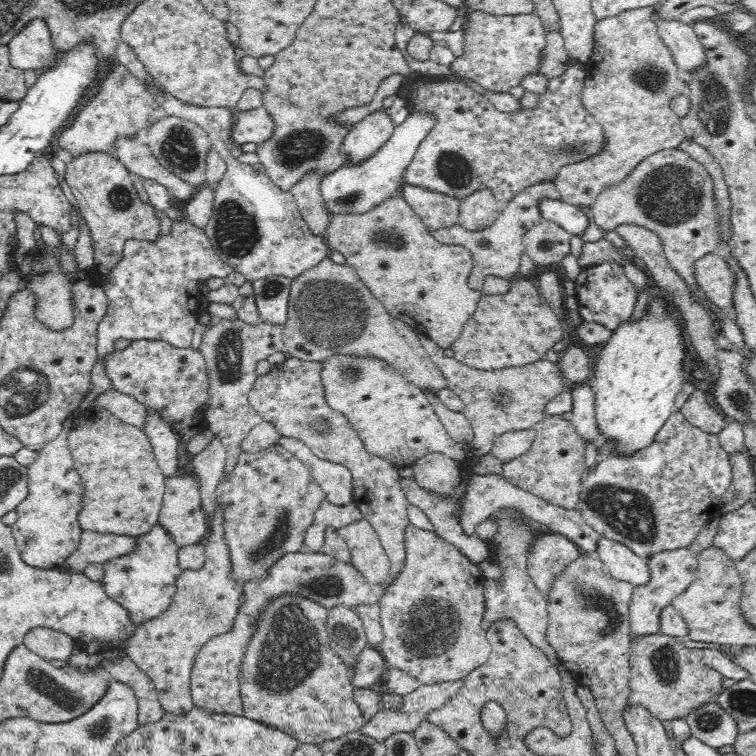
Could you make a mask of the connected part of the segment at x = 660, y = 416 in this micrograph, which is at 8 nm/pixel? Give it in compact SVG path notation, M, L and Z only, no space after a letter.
M655 292L654 297L649 298L647 304L647 314L638 322L624 322L621 326L613 332L613 336L610 337L605 343L604 348L600 350L600 355L595 359L594 371L592 374L595 376L595 383L592 384L592 387L595 392L595 415L596 421L598 422L598 428L600 430L600 434L602 434L603 441L607 440L608 442L612 442L614 444L614 448L610 454L631 454L632 452L636 452L636 450L642 450L646 448L646 446L650 446L658 432L665 426L665 423L669 420L670 415L676 410L674 407L674 400L676 400L676 396L678 396L678 392L682 388L682 384L686 382L686 379L689 379L689 373L687 369L687 350L684 346L684 336L682 335L682 326L680 325L680 317L678 317L678 313L676 313L676 309L674 309L674 305L670 298Z

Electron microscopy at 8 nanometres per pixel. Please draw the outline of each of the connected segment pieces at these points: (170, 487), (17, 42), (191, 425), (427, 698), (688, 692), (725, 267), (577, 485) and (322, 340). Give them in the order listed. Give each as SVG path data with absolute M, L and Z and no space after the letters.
M193 472L190 474L178 473L173 477L165 478L163 504L158 522L180 547L203 542L206 539L209 532L209 522L207 515L204 515L204 511L202 511L198 480Z
M35 18L8 43L12 67L40 73L53 63L55 50L46 21Z
M140 339L131 341L124 350L114 350L104 360L103 367L113 389L160 413L177 435L179 443L186 444L188 439L208 430L204 419L209 399L208 371L200 350L178 349L168 342Z
M462 680L432 685L422 683L416 690L402 697L402 707L399 711L378 711L365 722L360 731L380 743L396 732L412 733L429 712L438 710L446 704L460 690L462 683Z
M660 632L643 637L631 637L631 677L629 678L630 696L627 705L642 705L660 721L671 722L675 718L685 718L685 716L717 698L724 690L722 681L724 676L712 667L706 667L700 663L700 653L694 649L686 647L682 642L678 642L678 637L671 637Z
M713 253L699 258L695 262L695 281L720 310L734 308L735 273L728 261Z
M562 415L545 416L533 429L535 438L532 446L518 458L504 462L500 475L510 484L535 494L546 502L566 510L576 509L583 483L582 474L586 467L584 440L570 421L563 420Z
M328 257L292 279L283 343L285 353L304 361L324 362L330 356L342 354L375 358L386 362L422 390L437 392L448 386L446 377L420 343L418 333L395 320L350 265L334 263Z

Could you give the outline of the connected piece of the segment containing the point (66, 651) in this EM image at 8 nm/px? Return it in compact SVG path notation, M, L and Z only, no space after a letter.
M48 627L31 628L24 635L23 644L47 661L67 660L76 645L72 637Z

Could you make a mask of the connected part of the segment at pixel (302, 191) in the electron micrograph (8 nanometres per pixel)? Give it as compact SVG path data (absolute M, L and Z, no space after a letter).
M308 172L291 190L301 217L316 235L325 232L332 217L320 190L321 178L317 172Z

